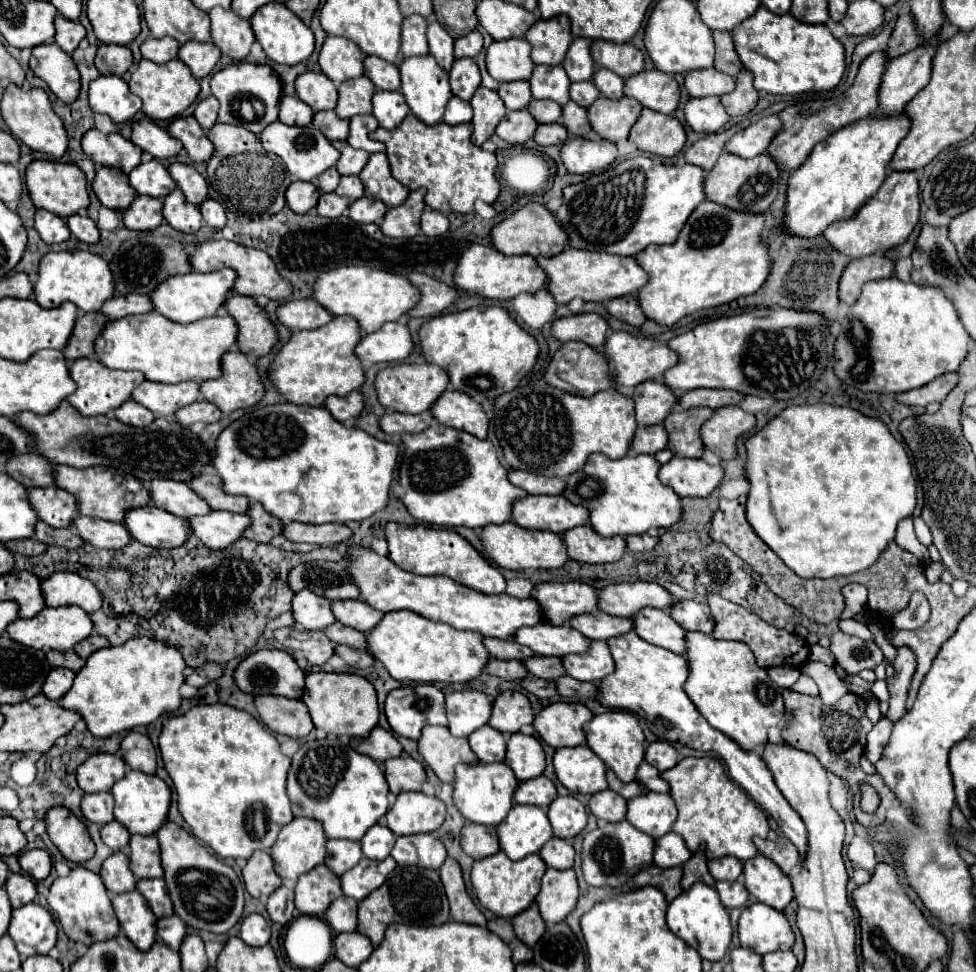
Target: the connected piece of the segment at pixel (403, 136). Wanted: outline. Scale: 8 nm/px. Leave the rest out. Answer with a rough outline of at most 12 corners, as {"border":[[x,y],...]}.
{"border":[[413,113],[371,137],[393,177],[441,213],[473,213],[501,191],[497,157],[471,123]]}

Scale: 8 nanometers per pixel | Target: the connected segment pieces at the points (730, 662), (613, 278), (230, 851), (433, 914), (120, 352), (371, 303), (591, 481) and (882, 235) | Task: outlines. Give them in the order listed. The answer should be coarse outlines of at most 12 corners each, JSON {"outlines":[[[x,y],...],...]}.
{"outlines":[[[687,631],[683,689],[745,751],[785,719],[741,641]],[[567,249],[537,257],[559,305],[645,285],[635,257]],[[195,705],[159,749],[193,835],[249,859],[293,821],[291,759],[251,713]],[[397,867],[359,903],[357,931],[377,947],[391,923],[443,925],[437,871]],[[227,315],[109,321],[95,355],[147,381],[207,381],[237,341]],[[339,265],[311,297],[365,333],[405,317],[419,289],[403,275]],[[593,453],[563,497],[601,537],[681,519],[651,455]],[[911,171],[887,175],[823,237],[849,259],[885,255],[919,221]]]}

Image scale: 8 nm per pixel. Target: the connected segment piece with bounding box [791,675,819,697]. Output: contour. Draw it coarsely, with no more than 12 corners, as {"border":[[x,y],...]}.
{"border":[[805,675],[791,689],[805,695],[819,695],[815,681]]}

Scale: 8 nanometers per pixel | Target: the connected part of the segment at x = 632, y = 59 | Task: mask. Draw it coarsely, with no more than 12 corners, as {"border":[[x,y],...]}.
{"border":[[593,41],[597,65],[623,79],[645,69],[645,57],[633,43]]}

